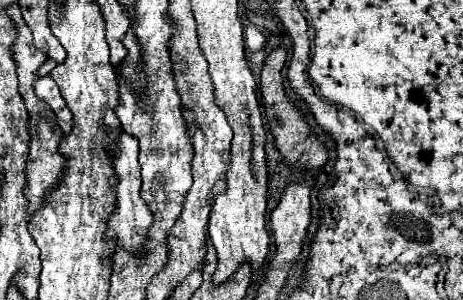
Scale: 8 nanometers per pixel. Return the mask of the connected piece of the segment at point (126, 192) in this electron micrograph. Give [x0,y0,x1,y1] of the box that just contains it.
[108,133,152,251]

